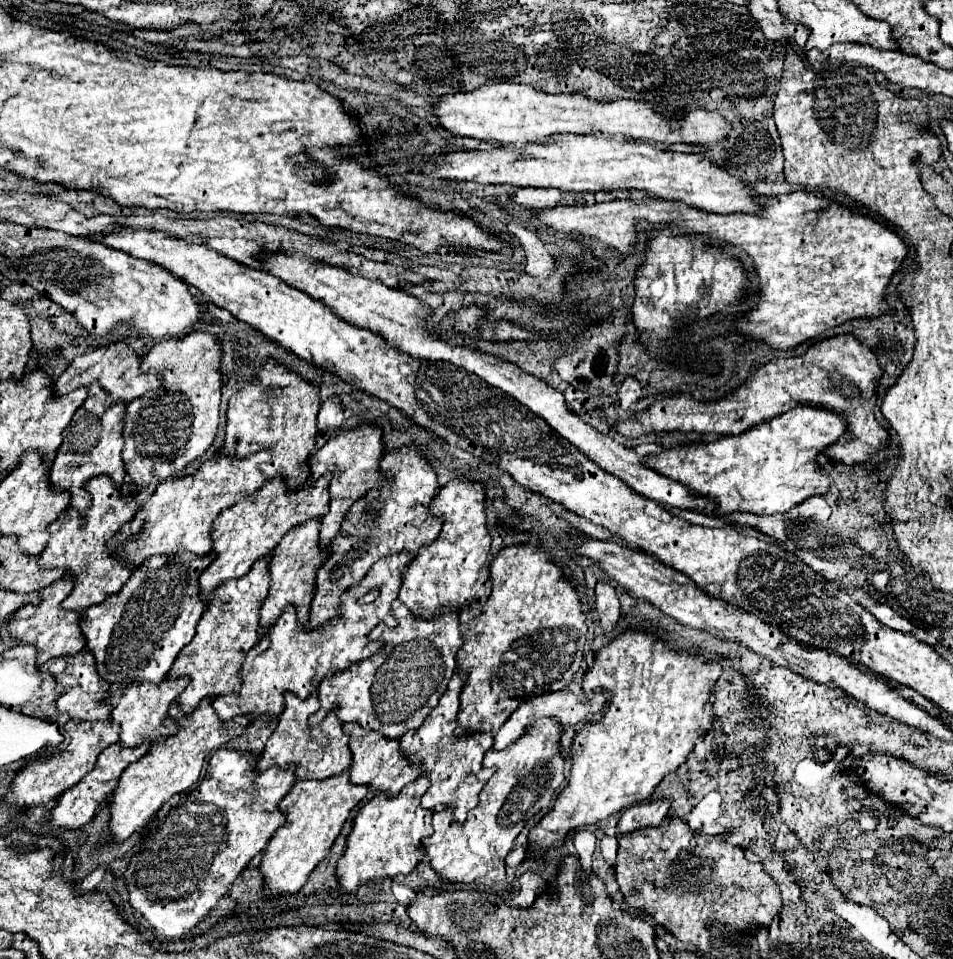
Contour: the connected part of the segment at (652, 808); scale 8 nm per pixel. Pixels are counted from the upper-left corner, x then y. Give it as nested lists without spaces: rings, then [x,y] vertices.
[[[649,800],[629,806],[619,818],[619,834],[635,832],[647,826],[659,826],[671,808],[671,800]]]

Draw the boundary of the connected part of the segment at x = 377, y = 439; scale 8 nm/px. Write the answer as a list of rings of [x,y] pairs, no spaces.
[[[361,424],[353,430],[347,432],[339,432],[335,436],[331,436],[327,440],[327,444],[315,452],[309,458],[309,466],[311,466],[311,480],[317,480],[319,476],[323,476],[325,472],[333,472],[331,478],[331,486],[329,486],[329,494],[331,494],[331,510],[323,516],[323,524],[321,524],[321,546],[329,546],[333,542],[333,538],[337,536],[341,522],[345,518],[345,514],[349,512],[349,508],[353,506],[355,500],[363,498],[371,488],[383,488],[387,486],[387,478],[385,474],[381,474],[379,468],[379,460],[383,456],[383,430],[377,424]]]

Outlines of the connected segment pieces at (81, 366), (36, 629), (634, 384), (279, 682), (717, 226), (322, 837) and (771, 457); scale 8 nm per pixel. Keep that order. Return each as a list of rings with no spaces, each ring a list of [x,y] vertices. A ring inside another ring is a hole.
[[[113,340],[109,342],[107,346],[101,346],[101,348],[95,348],[87,354],[81,354],[77,356],[69,368],[57,378],[55,382],[55,394],[57,396],[65,396],[77,388],[85,388],[89,386],[93,380],[101,382],[101,386],[105,390],[109,390],[109,394],[115,398],[115,402],[131,402],[133,398],[139,398],[141,394],[149,392],[149,390],[155,390],[157,388],[157,380],[155,376],[151,374],[143,374],[141,370],[141,358],[137,356],[137,352],[123,340]]]
[[[63,576],[61,580],[53,582],[53,586],[39,592],[41,594],[39,604],[23,606],[21,610],[17,610],[17,614],[9,622],[9,630],[17,638],[17,642],[35,644],[39,648],[37,664],[45,664],[47,660],[57,658],[57,656],[73,656],[85,648],[85,636],[81,634],[81,628],[79,628],[81,614],[71,612],[71,610],[63,610],[63,606],[61,606],[63,598],[67,598],[71,594],[73,584],[75,584],[75,578]]]
[[[627,376],[627,378],[623,380],[623,384],[619,386],[619,392],[617,392],[617,396],[619,396],[619,406],[621,406],[623,410],[629,410],[629,408],[633,406],[633,402],[637,402],[637,400],[641,398],[641,394],[643,394],[641,384],[639,384],[633,376]]]
[[[393,554],[389,558],[383,558],[373,566],[367,576],[361,580],[361,584],[353,586],[351,590],[345,590],[341,594],[341,606],[339,616],[309,628],[299,624],[297,610],[293,606],[287,606],[285,614],[277,618],[277,622],[269,628],[269,632],[261,638],[261,642],[247,654],[247,660],[241,670],[243,686],[237,692],[237,700],[231,696],[215,700],[215,708],[221,716],[221,720],[231,720],[239,714],[251,714],[251,716],[279,716],[283,712],[283,694],[295,692],[301,698],[307,698],[313,694],[321,682],[321,678],[335,674],[337,670],[345,670],[345,666],[365,660],[371,654],[377,654],[381,650],[381,642],[371,640],[369,634],[377,624],[387,624],[389,628],[397,626],[395,616],[391,614],[391,602],[399,594],[399,586],[403,580],[403,572],[413,562],[413,554]],[[377,588],[379,596],[371,604],[361,604],[359,598],[365,596],[369,590]]]
[[[791,192],[777,196],[775,204],[765,206],[759,214],[709,214],[709,240],[731,244],[745,250],[757,268],[761,294],[757,298],[757,308],[749,312],[737,330],[765,340],[771,348],[791,350],[799,344],[831,330],[847,320],[855,318],[877,318],[889,308],[885,304],[885,294],[891,276],[901,268],[909,248],[891,228],[875,218],[853,212],[851,208],[813,192]]]
[[[349,768],[325,780],[299,780],[283,798],[281,810],[287,814],[285,824],[273,834],[261,858],[261,874],[265,876],[265,894],[295,894],[307,882],[311,870],[329,854],[331,844],[339,836],[351,810],[367,796],[367,786],[349,780]]]
[[[795,406],[793,410],[755,426],[739,436],[723,436],[717,442],[693,444],[679,450],[663,450],[643,462],[697,490],[709,494],[717,502],[717,514],[751,512],[777,514],[789,512],[803,500],[815,494],[827,494],[829,480],[821,474],[817,456],[823,454],[847,432],[847,422],[841,414],[819,406]]]

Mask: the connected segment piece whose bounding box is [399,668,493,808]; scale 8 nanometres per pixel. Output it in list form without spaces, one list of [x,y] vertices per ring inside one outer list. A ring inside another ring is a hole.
[[[459,668],[455,670],[453,678],[449,680],[447,692],[441,696],[437,708],[429,712],[429,716],[423,720],[423,724],[417,730],[409,730],[407,734],[401,736],[401,748],[407,750],[409,754],[415,754],[417,758],[423,760],[423,770],[431,778],[431,788],[425,792],[421,804],[425,808],[435,808],[437,804],[447,804],[451,806],[451,800],[455,796],[457,786],[465,780],[465,776],[471,774],[471,770],[479,772],[483,766],[483,756],[485,752],[493,746],[493,736],[485,732],[475,732],[475,734],[457,734],[457,712],[459,712],[459,694],[465,684],[465,672]]]

